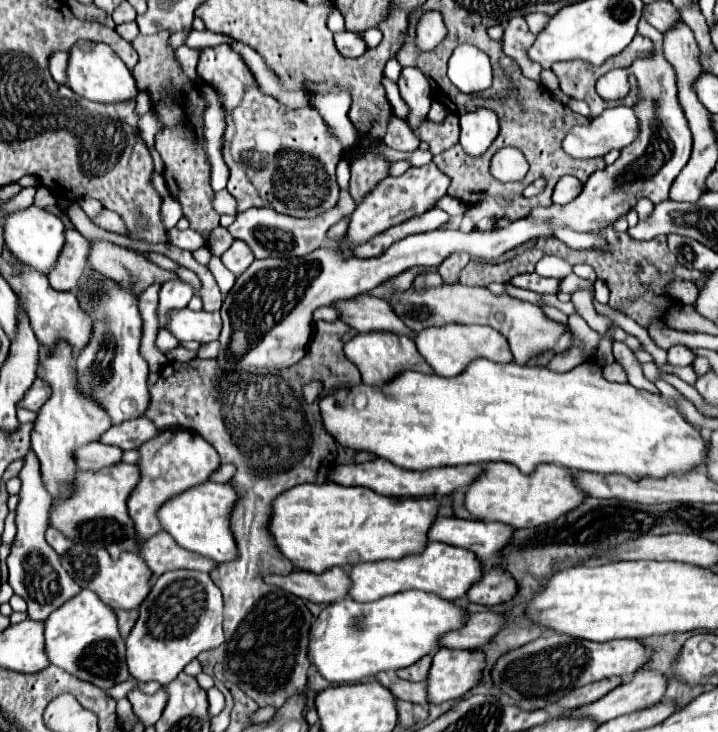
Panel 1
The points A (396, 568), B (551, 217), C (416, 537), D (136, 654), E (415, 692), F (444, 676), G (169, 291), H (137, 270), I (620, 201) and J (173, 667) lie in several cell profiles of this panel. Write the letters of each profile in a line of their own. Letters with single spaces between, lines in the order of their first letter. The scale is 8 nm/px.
A
B I
C
D J
E
F
G
H

